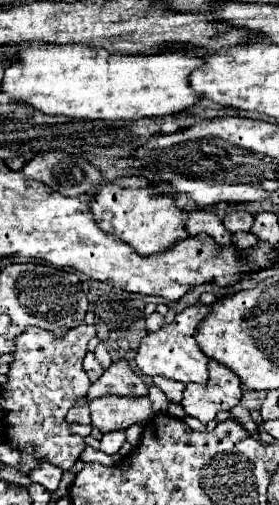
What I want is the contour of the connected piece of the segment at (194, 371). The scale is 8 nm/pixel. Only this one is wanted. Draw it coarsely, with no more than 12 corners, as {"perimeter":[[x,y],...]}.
{"perimeter":[[206,305],[186,307],[148,331],[136,365],[144,375],[208,381],[194,331]]}

